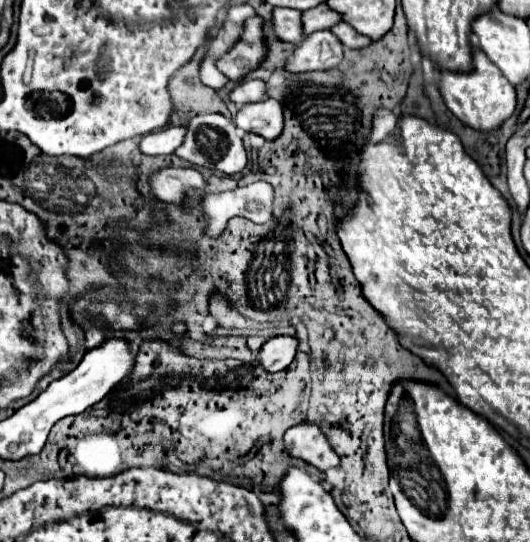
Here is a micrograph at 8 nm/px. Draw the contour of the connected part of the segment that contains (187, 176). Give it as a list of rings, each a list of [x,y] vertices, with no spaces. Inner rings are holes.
[[[165,167],[165,169],[153,171],[149,175],[149,187],[151,187],[151,195],[155,199],[167,201],[167,203],[181,203],[185,193],[191,187],[203,189],[205,179],[197,169]]]

